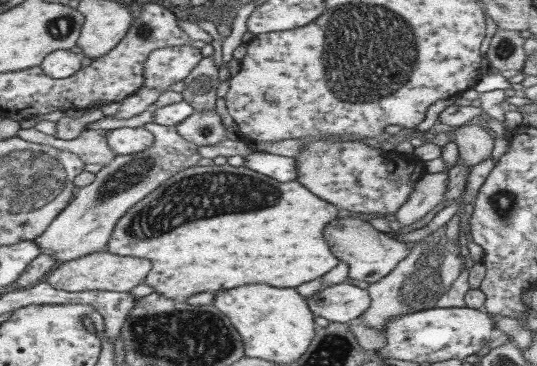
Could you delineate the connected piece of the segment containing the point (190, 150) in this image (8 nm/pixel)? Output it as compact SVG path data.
M148 122L144 127L153 133L154 143L146 151L117 156L112 163L104 166L97 172L90 185L76 190L70 203L55 217L45 233L33 239L39 245L42 254L55 257L54 268L64 261L103 250L114 227L127 209L137 204L175 173L203 162L198 153L198 146L186 141L177 132L176 125L165 126Z

